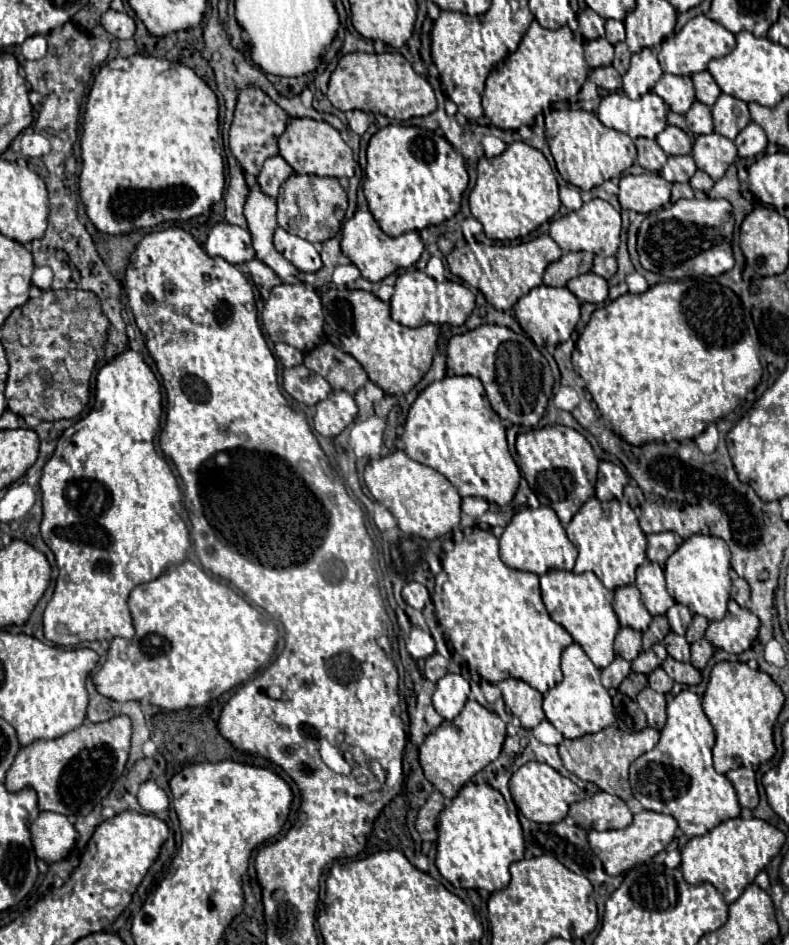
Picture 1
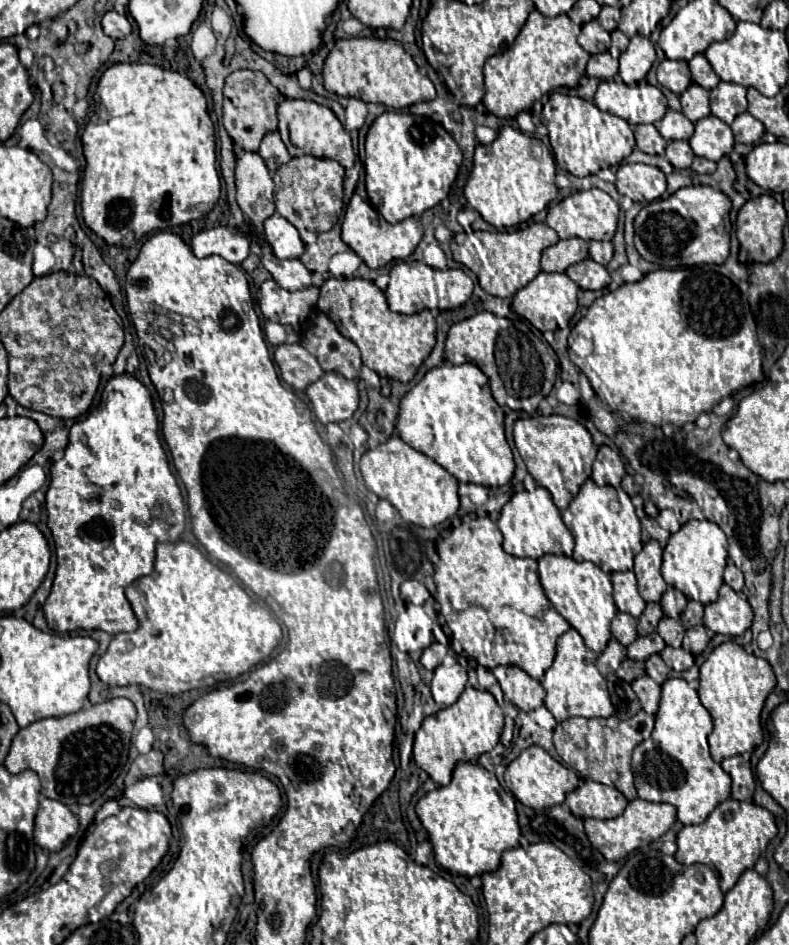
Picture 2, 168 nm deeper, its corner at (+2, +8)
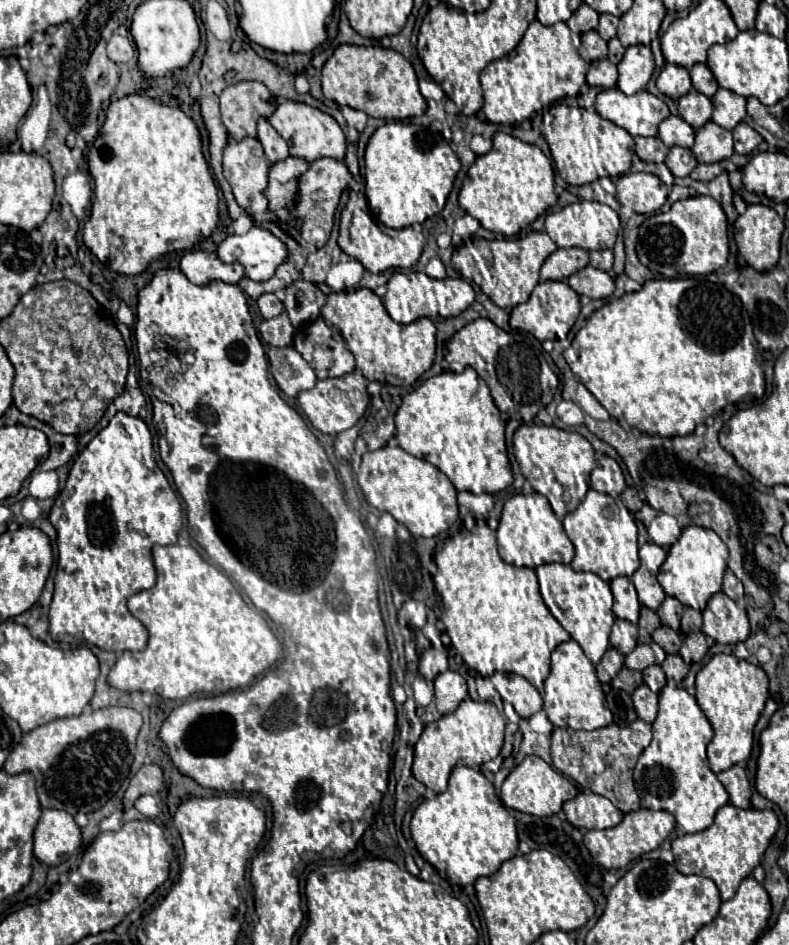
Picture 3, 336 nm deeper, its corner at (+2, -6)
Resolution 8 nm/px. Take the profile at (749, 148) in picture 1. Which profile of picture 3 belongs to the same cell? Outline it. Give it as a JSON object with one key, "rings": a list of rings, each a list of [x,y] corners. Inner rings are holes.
{"rings":[[[745,122],[733,128],[733,138],[735,138],[735,152],[741,156],[751,156],[753,150],[763,142],[763,138]]]}

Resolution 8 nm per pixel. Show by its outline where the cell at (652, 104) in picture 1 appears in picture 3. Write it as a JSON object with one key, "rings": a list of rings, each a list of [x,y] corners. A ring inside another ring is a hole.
{"rings":[[[617,88],[601,90],[595,110],[601,118],[625,128],[631,136],[657,136],[659,124],[669,116],[667,104],[647,90],[633,96],[621,94]]]}

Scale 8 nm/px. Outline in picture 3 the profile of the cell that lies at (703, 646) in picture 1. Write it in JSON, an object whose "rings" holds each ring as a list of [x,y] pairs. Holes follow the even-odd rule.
{"rings":[[[695,632],[695,634],[687,634],[684,637],[679,654],[687,664],[701,662],[703,656],[707,654],[709,644],[703,632]]]}

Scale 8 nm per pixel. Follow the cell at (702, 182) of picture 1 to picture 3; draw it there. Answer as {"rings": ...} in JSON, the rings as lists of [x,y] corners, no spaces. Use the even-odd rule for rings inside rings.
{"rings":[[[699,164],[689,176],[699,182],[711,182],[717,174],[721,174],[721,164]]]}

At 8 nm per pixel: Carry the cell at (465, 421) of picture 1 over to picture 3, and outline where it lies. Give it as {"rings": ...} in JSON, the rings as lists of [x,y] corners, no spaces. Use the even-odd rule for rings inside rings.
{"rings":[[[465,368],[461,374],[443,372],[439,376],[427,378],[417,390],[403,398],[403,404],[395,414],[395,426],[395,438],[399,446],[411,456],[423,458],[439,468],[459,492],[465,490],[471,494],[497,494],[513,484],[505,443],[505,422],[501,420],[501,414],[493,404],[487,384],[477,376],[473,368]]]}

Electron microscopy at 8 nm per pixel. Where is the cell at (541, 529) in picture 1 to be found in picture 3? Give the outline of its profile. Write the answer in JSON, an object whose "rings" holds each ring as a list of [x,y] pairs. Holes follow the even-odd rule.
{"rings":[[[533,492],[531,496],[517,494],[505,502],[499,528],[497,528],[497,544],[499,544],[499,554],[503,562],[513,564],[513,566],[537,568],[549,562],[571,564],[575,556],[575,548],[571,540],[567,538],[563,524],[551,510],[549,500],[537,492]]]}

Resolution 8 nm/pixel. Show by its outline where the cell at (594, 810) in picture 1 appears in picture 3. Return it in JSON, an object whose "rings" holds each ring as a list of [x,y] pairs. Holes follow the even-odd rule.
{"rings":[[[579,792],[573,800],[563,804],[567,820],[585,830],[605,830],[613,828],[623,820],[623,812],[615,808],[605,796],[593,792]]]}

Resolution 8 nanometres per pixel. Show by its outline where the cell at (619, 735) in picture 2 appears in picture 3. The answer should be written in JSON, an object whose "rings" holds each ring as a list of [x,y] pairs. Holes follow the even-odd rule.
{"rings":[[[635,720],[631,726],[627,728],[619,728],[617,724],[599,728],[599,730],[571,730],[571,728],[553,728],[551,734],[551,758],[553,758],[553,766],[569,776],[571,780],[575,780],[581,788],[589,788],[595,794],[601,794],[605,798],[609,798],[621,812],[635,812],[639,808],[639,796],[633,784],[633,768],[637,764],[639,754],[649,746],[652,740],[652,724],[647,724],[643,720]]]}

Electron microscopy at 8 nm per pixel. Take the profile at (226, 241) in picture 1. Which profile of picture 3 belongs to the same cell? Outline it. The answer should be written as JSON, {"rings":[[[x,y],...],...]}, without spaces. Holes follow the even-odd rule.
{"rings":[[[205,250],[187,252],[181,258],[179,268],[193,284],[205,284],[209,280],[223,280],[227,284],[237,284],[245,274],[245,268],[239,262],[225,264],[217,258],[215,252]]]}

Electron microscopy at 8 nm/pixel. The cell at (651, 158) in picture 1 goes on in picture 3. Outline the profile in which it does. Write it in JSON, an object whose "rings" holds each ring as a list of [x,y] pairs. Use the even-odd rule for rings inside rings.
{"rings":[[[635,136],[635,152],[641,160],[645,162],[655,162],[655,164],[661,164],[665,162],[667,154],[669,154],[669,148],[657,138],[645,138],[645,136]]]}

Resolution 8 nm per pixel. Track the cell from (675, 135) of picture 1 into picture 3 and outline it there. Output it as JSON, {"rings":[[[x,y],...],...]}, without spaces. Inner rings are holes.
{"rings":[[[669,116],[659,126],[659,138],[663,140],[663,144],[667,148],[673,148],[673,146],[691,148],[693,140],[695,140],[695,130],[683,118]]]}

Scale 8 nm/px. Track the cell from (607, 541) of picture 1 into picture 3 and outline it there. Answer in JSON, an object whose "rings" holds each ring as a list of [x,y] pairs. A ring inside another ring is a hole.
{"rings":[[[589,490],[577,510],[563,518],[563,528],[575,546],[575,558],[571,562],[577,572],[593,572],[601,580],[611,582],[617,576],[631,578],[639,566],[638,528],[627,510],[619,510],[619,504],[609,494]]]}

